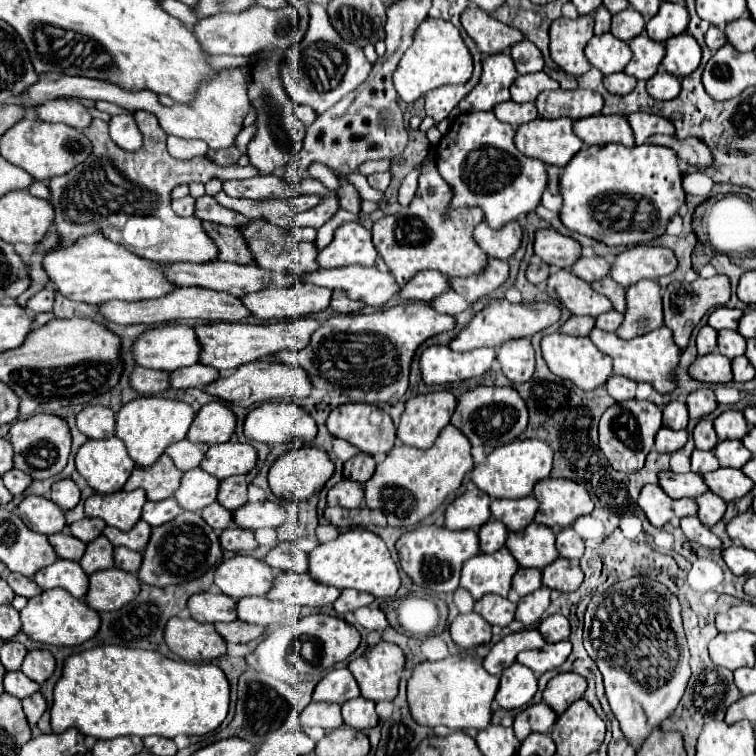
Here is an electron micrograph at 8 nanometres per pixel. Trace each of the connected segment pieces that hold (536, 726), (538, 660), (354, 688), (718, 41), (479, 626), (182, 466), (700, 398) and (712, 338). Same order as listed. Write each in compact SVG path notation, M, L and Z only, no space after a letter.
M542 701L538 705L528 705L514 719L514 733L518 741L524 741L530 733L548 733L556 721L556 713Z
M560 641L560 643L554 643L554 645L544 645L544 649L540 649L540 651L520 653L518 663L532 669L536 675L542 675L550 669L560 667L568 659L570 651L572 651L572 643L570 641Z
M334 669L324 679L318 681L312 701L328 701L328 703L346 703L360 695L358 683L348 669Z
M710 25L710 29L706 31L706 45L710 51L718 51L722 45L726 43L726 35L722 29Z
M468 613L468 615L458 615L452 621L450 635L452 635L454 643L458 643L460 647L472 649L472 647L490 643L492 627L478 613Z
M184 439L184 441L172 443L172 447L166 449L166 455L172 457L174 465L176 465L180 471L190 471L190 469L194 469L194 467L200 465L200 461L204 459L208 447L210 447L210 445L192 443L192 441Z
M708 387L692 391L686 397L686 405L688 405L692 419L702 419L702 417L710 415L712 411L716 411L716 407L718 407L718 403L714 405L714 391Z
M704 325L696 337L696 345L698 345L698 355L708 355L716 351L716 337L718 331L712 329L710 325Z

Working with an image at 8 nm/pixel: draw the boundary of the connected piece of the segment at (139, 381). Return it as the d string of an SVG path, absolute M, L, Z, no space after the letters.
M136 367L130 377L132 389L136 389L140 395L160 393L170 387L170 373L166 371L154 371L146 367Z

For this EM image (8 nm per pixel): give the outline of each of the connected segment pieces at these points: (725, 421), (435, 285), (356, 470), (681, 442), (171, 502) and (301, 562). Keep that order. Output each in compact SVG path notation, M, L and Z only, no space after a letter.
M730 409L730 411L724 411L720 417L716 417L714 429L716 429L720 441L742 439L748 433L748 423L740 411Z
M424 271L418 273L412 281L408 281L406 287L402 287L400 295L404 299L412 299L412 301L434 301L438 295L448 293L450 287L450 279L440 273L440 271Z
M356 453L352 459L344 463L344 477L356 483L366 483L374 475L376 463L366 453Z
M660 429L656 435L656 451L658 453L674 453L678 449L682 449L688 441L688 433L686 431L676 431L672 433L672 429Z
M174 497L164 499L164 501L148 501L142 509L142 519L148 525L158 527L158 525L164 525L164 523L172 521L180 511L182 511L182 507L176 503Z
M284 541L276 545L264 561L274 569L274 571L294 571L294 573L306 573L308 571L308 555L298 549L296 543Z

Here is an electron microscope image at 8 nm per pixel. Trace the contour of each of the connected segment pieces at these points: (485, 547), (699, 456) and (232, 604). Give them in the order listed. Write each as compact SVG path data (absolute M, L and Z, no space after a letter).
M490 519L486 525L480 527L478 537L480 537L482 553L496 553L498 549L504 547L504 543L508 539L508 529L504 529L504 525L500 525L500 521Z
M694 449L692 453L692 471L696 473L708 473L708 471L716 471L720 465L718 465L718 459L712 451L698 451Z
M196 593L188 599L190 617L198 623L230 623L236 621L236 601L222 593Z

